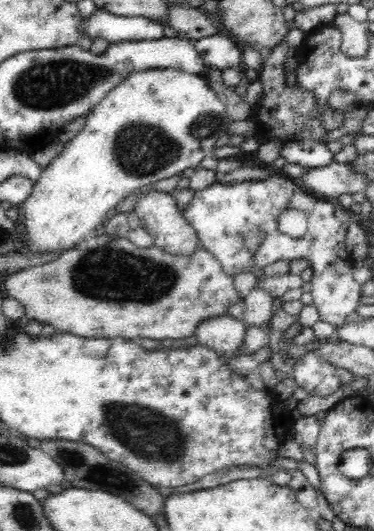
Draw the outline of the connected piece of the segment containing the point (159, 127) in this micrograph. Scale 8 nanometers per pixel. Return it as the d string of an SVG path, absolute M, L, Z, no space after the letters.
M148 69L128 75L122 83L118 83L114 89L111 89L106 97L102 99L102 102L90 111L83 129L71 141L66 143L66 147L58 152L56 159L42 171L38 181L34 182L32 193L19 206L20 222L27 228L27 233L25 234L27 235L27 247L24 255L36 255L36 253L55 252L58 250L65 252L75 248L82 240L101 229L102 224L108 219L106 213L110 209L117 208L126 197L143 185L155 184L155 182L162 179L179 175L185 169L199 167L206 155L216 148L216 141L227 133L228 126L232 121L228 116L226 105L218 99L218 95L210 88L208 82L209 80L206 77L190 75L178 69Z

